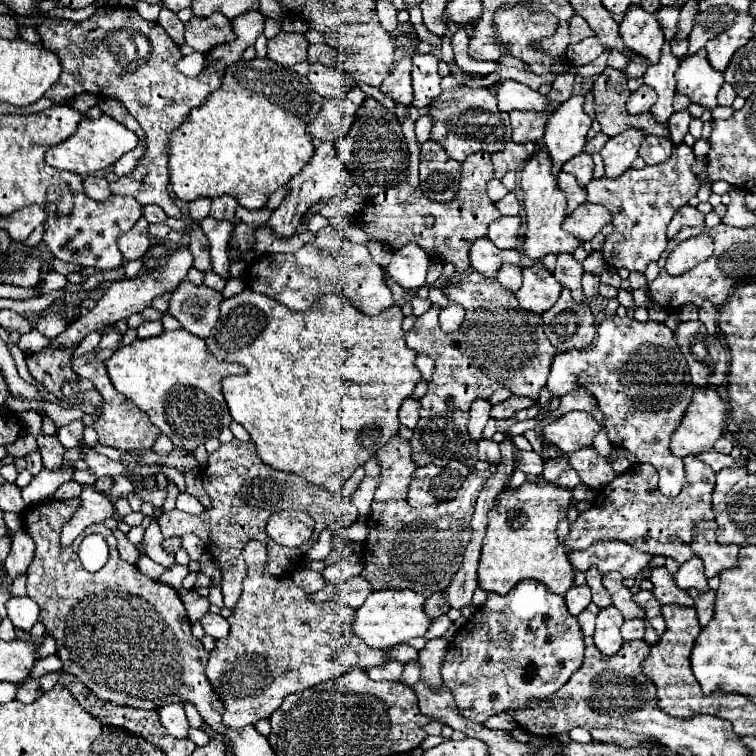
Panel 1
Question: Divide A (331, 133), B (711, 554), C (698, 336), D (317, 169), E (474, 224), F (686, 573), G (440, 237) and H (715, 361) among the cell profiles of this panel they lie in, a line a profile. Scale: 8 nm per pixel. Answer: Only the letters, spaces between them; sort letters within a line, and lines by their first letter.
A
B
C H
D
E G
F

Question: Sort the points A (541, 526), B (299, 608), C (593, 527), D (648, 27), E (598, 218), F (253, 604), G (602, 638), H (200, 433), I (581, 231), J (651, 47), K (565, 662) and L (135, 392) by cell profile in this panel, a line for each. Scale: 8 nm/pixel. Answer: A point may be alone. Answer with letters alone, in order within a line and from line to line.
A
B F
C
D J
E I
G
H L
K

